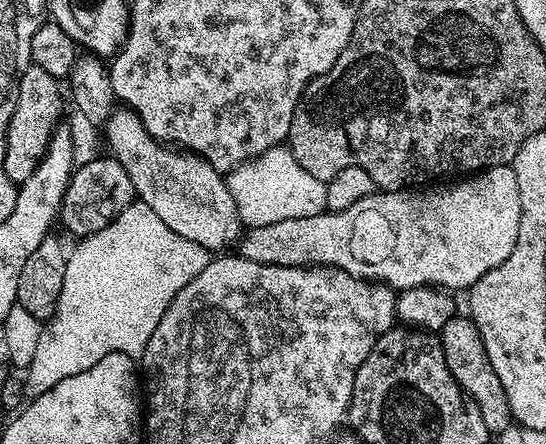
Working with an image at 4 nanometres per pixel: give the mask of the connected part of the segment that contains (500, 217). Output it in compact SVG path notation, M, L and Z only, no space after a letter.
M500 165L446 185L449 185L446 189L425 187L420 191L374 191L363 199L359 199L359 203L351 203L351 207L347 207L347 211L338 213L326 211L303 219L283 219L279 223L255 226L240 238L239 255L243 259L251 259L251 263L263 263L264 265L304 265L306 267L323 265L330 269L341 269L347 275L360 277L363 281L388 285L394 291L423 287L424 285L431 285L446 291L458 291L457 289L467 291L476 281L483 279L483 275L487 275L487 271L499 267L499 263L503 263L503 259L507 259L507 255L511 255L511 247L515 247L515 235L519 235L519 183L515 179L512 165Z

